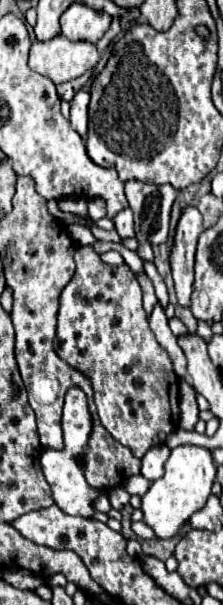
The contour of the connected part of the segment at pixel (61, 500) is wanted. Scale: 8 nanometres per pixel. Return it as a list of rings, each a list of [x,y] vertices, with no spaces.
[[[71,386],[65,394],[61,430],[63,430],[63,448],[61,450],[45,448],[43,454],[41,454],[41,468],[43,468],[45,480],[47,480],[47,484],[53,492],[55,504],[65,514],[77,514],[77,516],[83,516],[83,518],[93,518],[95,516],[93,500],[99,494],[107,494],[107,492],[99,490],[99,488],[91,488],[85,480],[85,474],[83,474],[81,458],[89,448],[87,444],[89,444],[89,436],[91,436],[91,430],[93,430],[93,420],[91,420],[89,408],[87,408],[87,396],[79,386]]]

